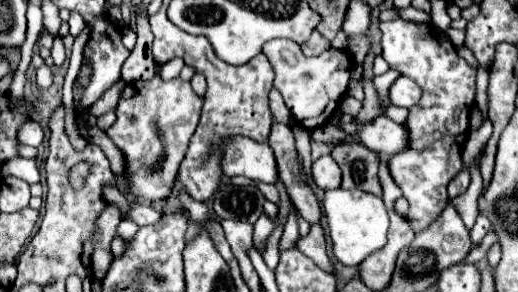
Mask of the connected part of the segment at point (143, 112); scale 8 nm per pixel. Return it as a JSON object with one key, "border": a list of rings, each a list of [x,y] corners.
{"border":[[[156,74],[148,82],[128,84],[124,88],[122,100],[116,108],[118,120],[106,130],[106,134],[126,154],[126,162],[128,162],[128,178],[126,180],[128,180],[129,190],[133,195],[156,202],[156,200],[164,200],[172,194],[180,162],[184,160],[184,154],[188,150],[188,142],[198,126],[200,110],[202,110],[202,98],[194,94],[194,90],[190,88],[190,82],[184,82],[180,78],[164,82]]]}

